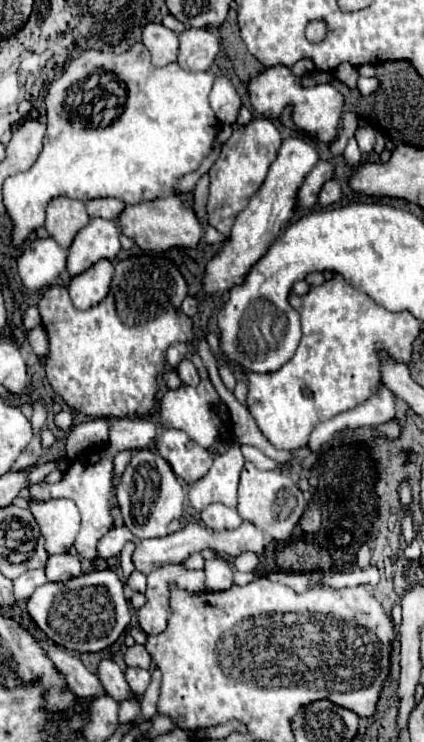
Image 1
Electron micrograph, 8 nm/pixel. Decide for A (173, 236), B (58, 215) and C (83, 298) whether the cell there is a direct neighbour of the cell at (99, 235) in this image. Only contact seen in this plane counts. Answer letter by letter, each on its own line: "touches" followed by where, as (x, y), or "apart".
A: touches (119, 226)
B: touches (78, 231)
C: touches (90, 266)

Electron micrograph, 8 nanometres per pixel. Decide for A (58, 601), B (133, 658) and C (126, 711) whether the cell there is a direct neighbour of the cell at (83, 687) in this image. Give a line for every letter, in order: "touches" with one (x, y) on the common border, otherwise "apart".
A: touches (64, 648)
B: apart
C: apart

